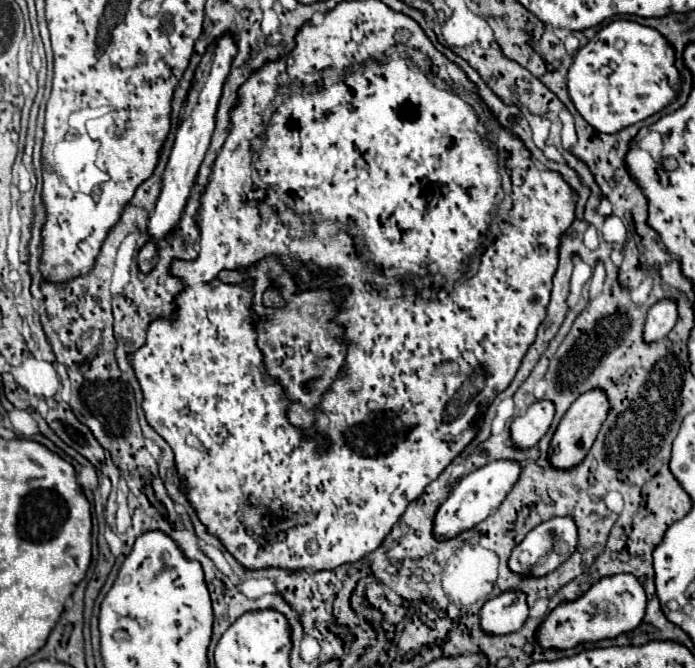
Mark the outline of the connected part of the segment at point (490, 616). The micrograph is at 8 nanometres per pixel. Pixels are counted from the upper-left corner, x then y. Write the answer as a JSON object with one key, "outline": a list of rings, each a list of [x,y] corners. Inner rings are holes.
{"outline":[[[508,590],[490,598],[482,612],[482,626],[488,634],[518,632],[528,618],[526,594],[520,590]]]}

